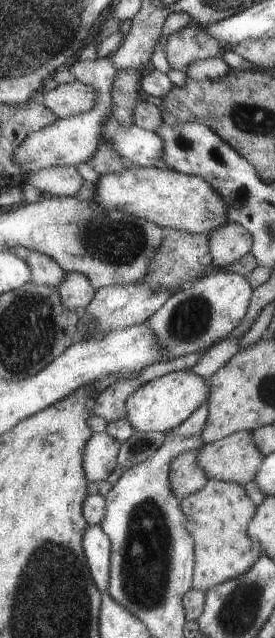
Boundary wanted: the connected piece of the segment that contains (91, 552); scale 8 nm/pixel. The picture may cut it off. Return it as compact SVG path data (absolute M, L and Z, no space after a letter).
M100 524L87 527L82 547L96 586L105 592L110 581L110 538Z

